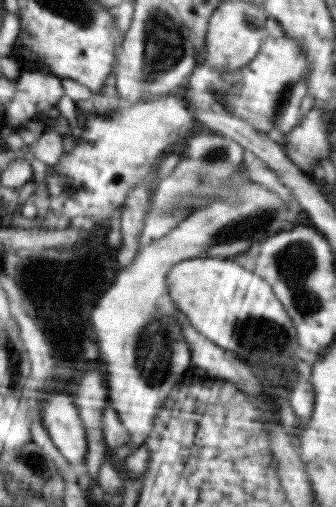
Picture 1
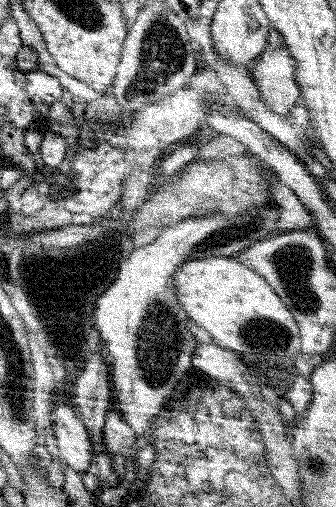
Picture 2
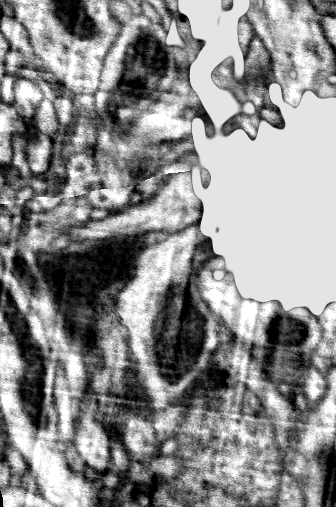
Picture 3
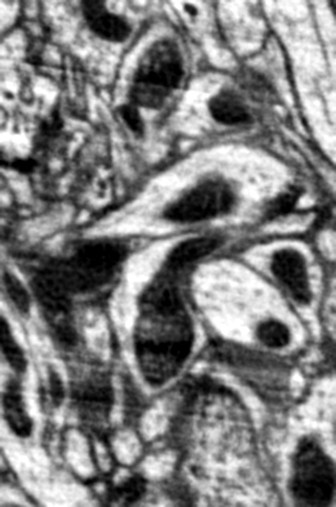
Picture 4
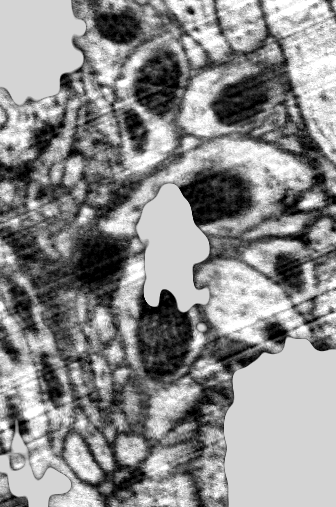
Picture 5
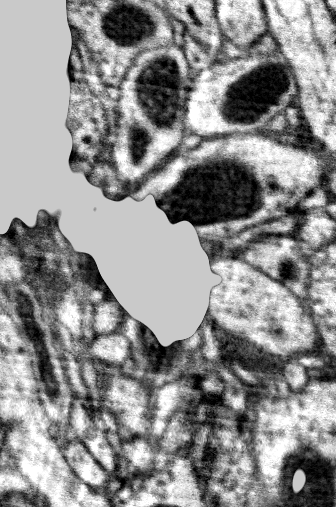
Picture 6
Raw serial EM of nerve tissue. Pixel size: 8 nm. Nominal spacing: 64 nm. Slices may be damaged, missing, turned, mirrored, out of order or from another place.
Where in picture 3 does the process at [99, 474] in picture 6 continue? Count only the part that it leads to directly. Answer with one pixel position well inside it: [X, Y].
[95, 446]

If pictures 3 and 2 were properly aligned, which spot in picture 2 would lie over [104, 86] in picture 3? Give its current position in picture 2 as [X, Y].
[121, 82]

